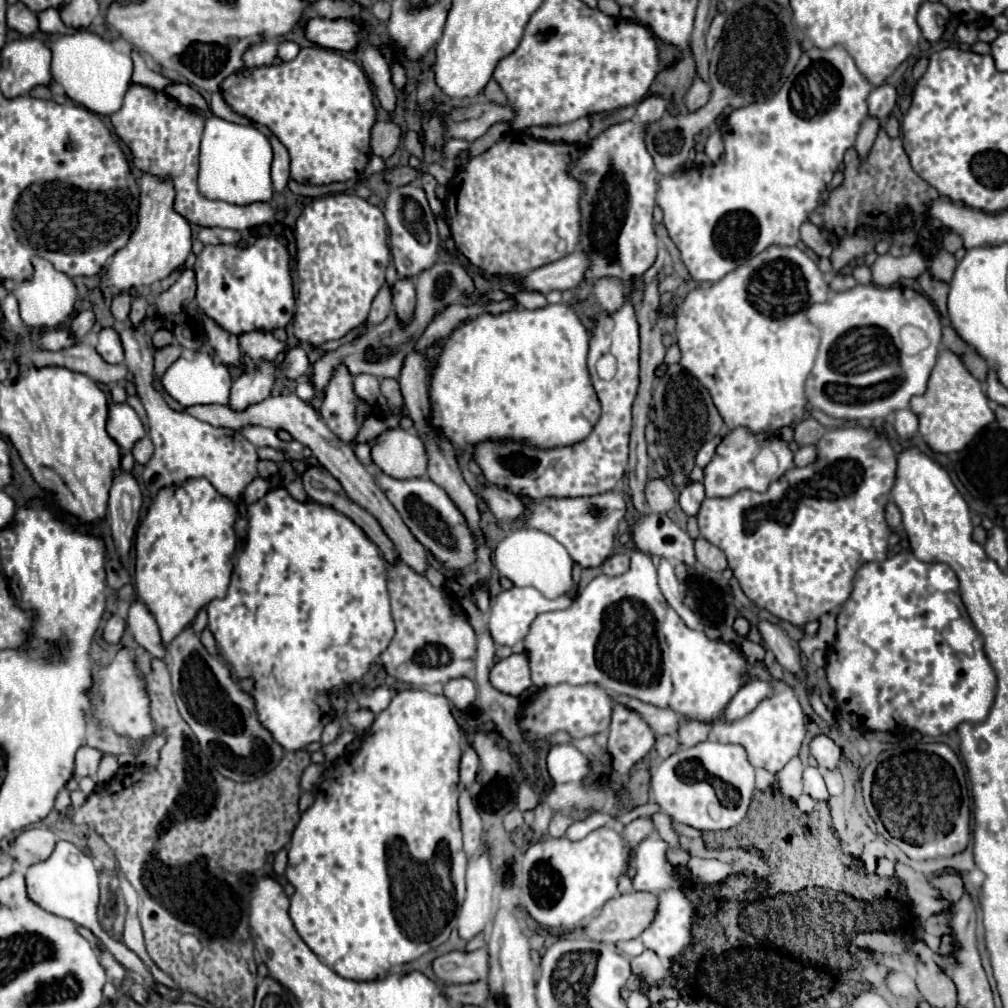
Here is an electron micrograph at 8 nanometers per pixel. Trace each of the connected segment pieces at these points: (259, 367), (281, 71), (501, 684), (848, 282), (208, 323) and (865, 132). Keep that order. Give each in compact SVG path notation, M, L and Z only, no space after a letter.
M258 361L254 369L244 371L234 383L230 393L232 409L246 409L252 403L258 403L270 397L276 379L276 365L272 361Z
M324 47L300 49L296 59L234 73L222 83L224 101L250 121L268 127L290 153L290 177L308 185L356 179L372 155L370 129L376 123L372 83L350 59Z
M514 653L506 659L500 659L490 671L490 683L494 689L506 695L520 697L532 685L526 655Z
M836 275L832 281L830 281L830 289L832 291L848 291L852 287L856 287L858 281L852 277L852 275Z
M202 317L202 325L206 329L206 341L214 347L214 361L224 365L240 365L240 347L238 337L228 333L226 329L220 329L216 321L210 317Z
M868 117L862 127L860 127L860 133L858 133L858 139L856 139L856 151L858 151L858 157L860 159L866 159L872 145L874 145L874 139L876 139L876 133L880 129L880 121L874 119L874 117Z

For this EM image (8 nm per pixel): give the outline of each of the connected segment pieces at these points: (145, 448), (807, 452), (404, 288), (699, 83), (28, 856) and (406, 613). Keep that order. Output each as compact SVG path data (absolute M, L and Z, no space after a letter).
M150 437L140 439L140 441L134 445L134 449L132 449L132 455L134 455L134 459L136 459L140 465L146 465L146 463L150 461L152 453L154 453L154 445L152 445Z
M806 445L806 447L800 447L794 455L794 463L798 467L804 467L804 465L810 465L812 461L816 461L816 445Z
M398 279L392 285L392 295L394 295L394 313L400 317L402 325L408 325L412 321L412 313L416 309L416 289L410 279Z
M696 77L686 93L686 109L694 111L708 103L708 97L712 97L712 83L704 81L702 77Z
M38 825L38 827L26 829L12 843L14 857L24 867L46 861L52 855L52 849L56 847L56 841L58 841L58 837L48 827Z
M402 561L388 567L388 593L396 623L396 635L380 655L388 675L414 687L428 687L436 683L444 685L474 671L476 635L456 597L446 589L434 589L426 577L414 573Z

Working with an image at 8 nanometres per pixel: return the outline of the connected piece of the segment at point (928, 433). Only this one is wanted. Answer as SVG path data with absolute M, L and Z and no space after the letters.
M942 349L936 359L936 367L932 369L928 389L922 395L910 399L910 409L918 415L920 435L928 443L928 447L936 453L954 453L962 451L974 435L994 421L994 413L988 405L988 399L982 391L982 383L964 369L964 363L956 353L948 353Z

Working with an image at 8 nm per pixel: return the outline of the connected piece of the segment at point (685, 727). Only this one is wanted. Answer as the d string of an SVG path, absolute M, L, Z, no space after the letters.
M686 719L680 729L678 729L678 741L682 747L692 747L700 741L706 741L710 731L712 731L714 721L694 721L694 719Z

